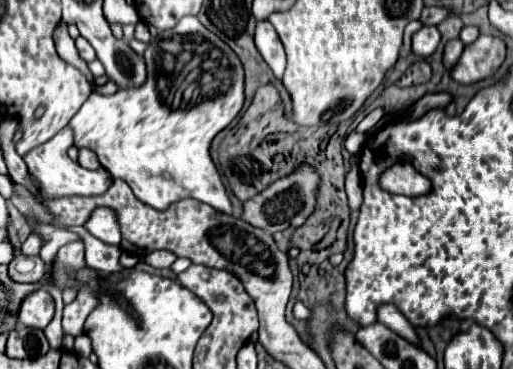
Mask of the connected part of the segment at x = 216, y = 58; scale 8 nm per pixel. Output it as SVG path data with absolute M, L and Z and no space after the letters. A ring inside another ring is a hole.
M183 17L173 29L161 31L161 33L147 45L147 51L145 51L143 57L145 57L145 63L147 63L147 81L143 83L143 87L131 87L131 89L127 89L127 91L119 89L115 95L107 95L107 97L103 97L103 95L99 95L99 93L91 93L89 99L81 105L81 109L75 113L75 117L73 117L71 123L69 123L71 129L73 129L73 133L75 133L75 147L79 147L79 149L81 149L81 147L87 147L87 149L95 151L97 157L99 157L99 161L101 161L101 165L103 165L113 177L123 179L123 181L133 189L135 197L137 197L141 203L145 203L145 205L149 205L149 207L153 207L153 209L157 209L157 211L165 211L171 203L175 203L175 201L179 201L179 199L185 199L185 197L191 197L191 199L197 199L197 201L201 201L201 203L207 203L207 205L211 205L213 209L229 215L229 213L231 213L231 203L229 203L227 191L225 191L225 187L223 187L223 183L221 183L219 171L217 171L217 167L215 167L213 161L211 161L209 145L211 145L213 137L215 137L221 129L225 129L225 127L237 117L237 113L239 113L241 107L243 107L243 67L241 67L239 57L237 57L217 35L213 35L211 31L207 31L207 27L203 27L197 17Z

